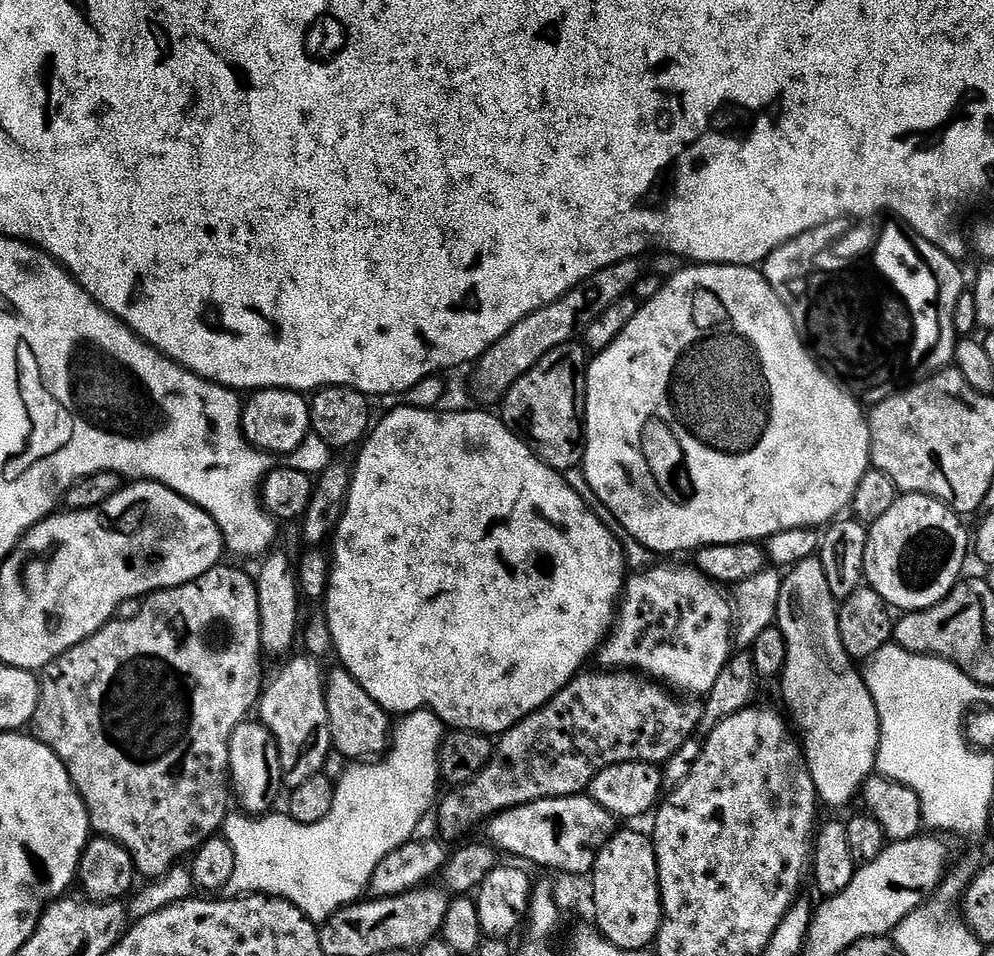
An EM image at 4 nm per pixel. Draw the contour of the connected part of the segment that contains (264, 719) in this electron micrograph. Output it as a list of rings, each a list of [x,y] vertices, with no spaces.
[[[293,655],[288,665],[263,689],[258,701],[259,723],[270,730],[280,751],[280,769],[289,789],[302,786],[306,778],[314,778],[325,771],[328,752],[333,751],[330,718],[326,714],[321,661],[315,656]]]

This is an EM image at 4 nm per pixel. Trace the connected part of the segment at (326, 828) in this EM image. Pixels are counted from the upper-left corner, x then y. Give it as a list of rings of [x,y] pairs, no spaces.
[[[430,710],[401,715],[392,729],[388,751],[371,762],[353,763],[348,766],[352,768],[345,770],[344,777],[335,781],[334,807],[326,818],[322,818],[322,822],[300,823],[282,812],[261,817],[251,817],[242,812],[229,813],[222,835],[234,850],[236,869],[228,888],[236,891],[233,892],[236,894],[263,894],[289,900],[313,922],[328,920],[340,909],[357,903],[367,893],[368,883],[378,862],[382,862],[386,854],[398,850],[398,846],[413,839],[424,815],[437,807],[442,789],[440,747],[445,735],[444,721]]]

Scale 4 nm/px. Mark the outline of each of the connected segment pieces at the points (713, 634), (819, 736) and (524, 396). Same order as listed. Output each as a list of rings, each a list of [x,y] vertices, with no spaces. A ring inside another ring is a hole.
[[[653,566],[647,572],[627,577],[616,623],[598,653],[599,667],[604,670],[639,670],[657,681],[677,684],[684,691],[681,693],[689,697],[704,698],[734,655],[733,601],[721,585],[701,574],[695,566],[660,567]]]
[[[819,558],[798,562],[783,573],[775,623],[785,636],[788,653],[778,682],[784,691],[784,704],[789,712],[787,715],[790,720],[792,715],[791,723],[803,747],[819,803],[829,804],[832,808],[844,808],[855,796],[857,799],[865,780],[876,772],[876,755],[880,745],[878,710],[861,669],[843,648],[839,616],[838,601],[830,592],[826,572]]]
[[[580,342],[563,344],[543,358],[504,395],[502,419],[538,459],[565,474],[584,463],[584,401],[588,382],[589,353]]]

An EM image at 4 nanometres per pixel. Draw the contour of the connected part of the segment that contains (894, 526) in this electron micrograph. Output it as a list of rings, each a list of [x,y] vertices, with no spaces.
[[[911,494],[901,495],[892,506],[890,510],[874,521],[873,524],[867,529],[868,541],[865,548],[865,560],[864,560],[864,576],[866,577],[867,587],[872,588],[879,594],[882,599],[888,604],[888,607],[892,610],[897,610],[901,613],[917,612],[918,610],[926,610],[930,606],[934,606],[938,602],[942,602],[949,594],[952,593],[953,588],[960,583],[963,574],[962,570],[966,562],[966,554],[970,552],[970,532],[967,532],[965,526],[962,524],[963,520],[957,513],[953,512],[948,505],[943,504],[941,500],[936,500],[933,496],[913,496]]]

